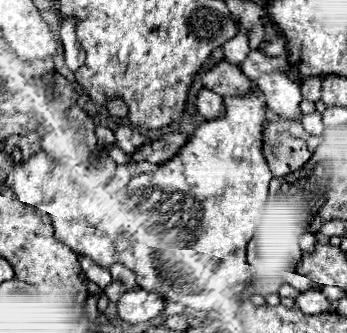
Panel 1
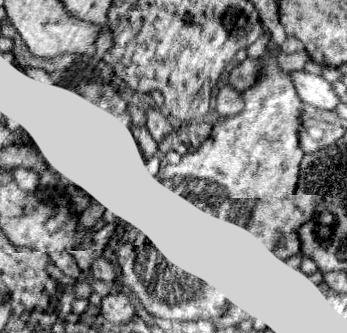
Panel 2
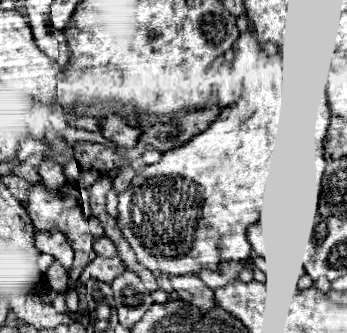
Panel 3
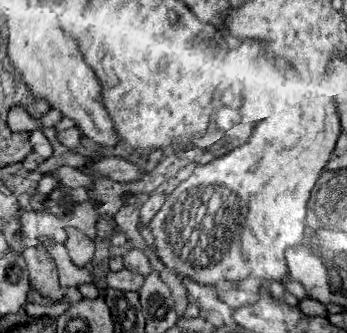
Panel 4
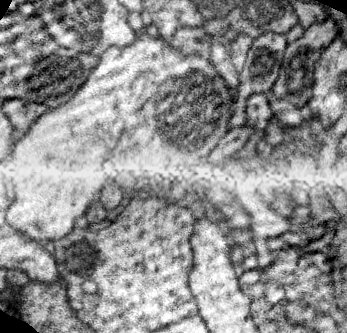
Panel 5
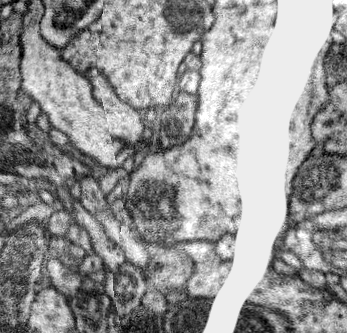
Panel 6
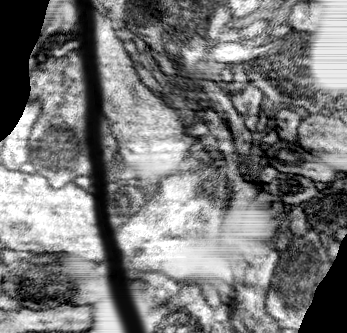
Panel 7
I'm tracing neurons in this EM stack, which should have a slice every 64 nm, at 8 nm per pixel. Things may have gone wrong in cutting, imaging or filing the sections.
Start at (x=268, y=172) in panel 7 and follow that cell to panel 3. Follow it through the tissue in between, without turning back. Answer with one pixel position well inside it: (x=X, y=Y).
(x=103, y=246)

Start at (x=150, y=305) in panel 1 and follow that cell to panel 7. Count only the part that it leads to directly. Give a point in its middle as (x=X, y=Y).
(x=288, y=124)

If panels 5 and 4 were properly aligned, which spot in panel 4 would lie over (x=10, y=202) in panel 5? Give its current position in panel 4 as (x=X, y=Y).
(x=279, y=47)

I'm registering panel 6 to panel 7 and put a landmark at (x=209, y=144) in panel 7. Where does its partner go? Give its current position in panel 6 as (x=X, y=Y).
(x=115, y=205)

